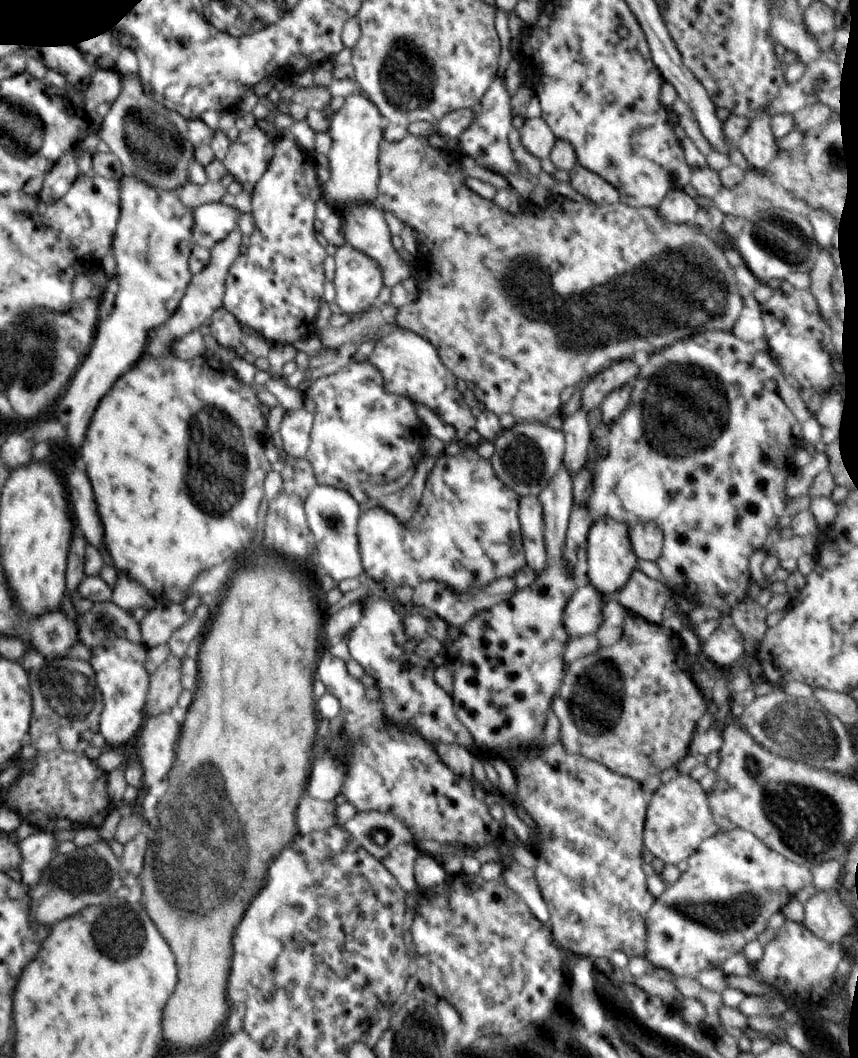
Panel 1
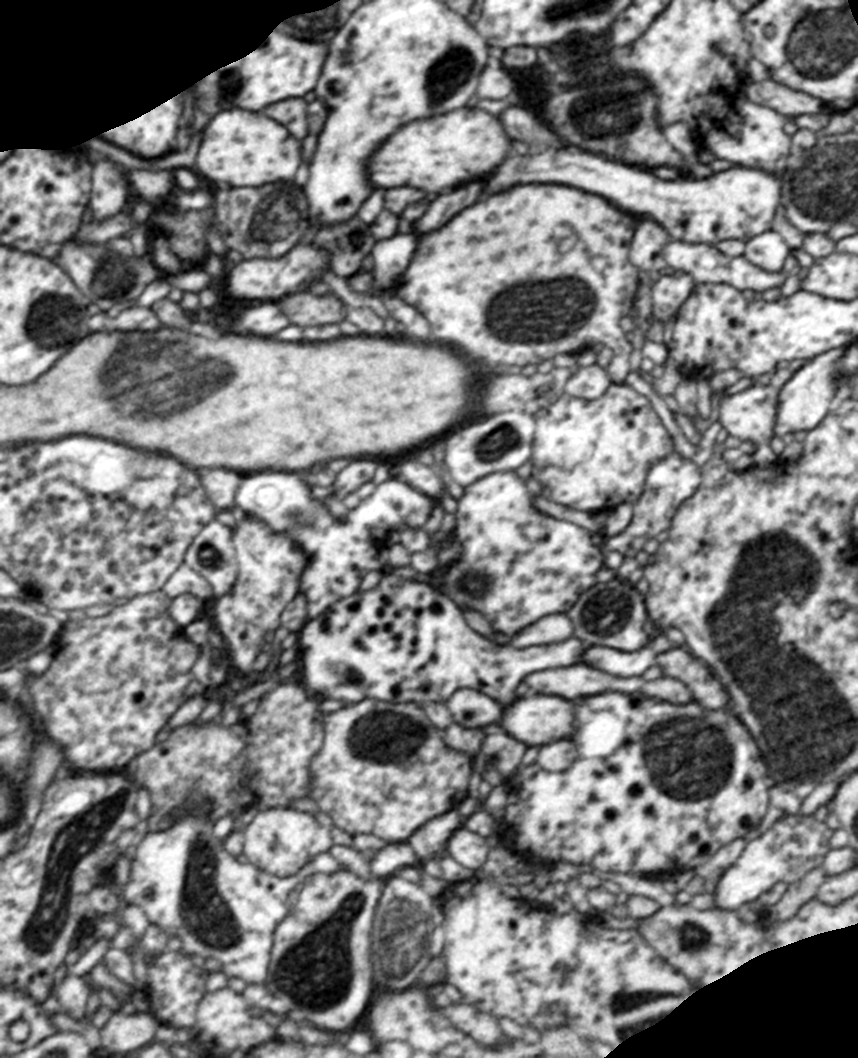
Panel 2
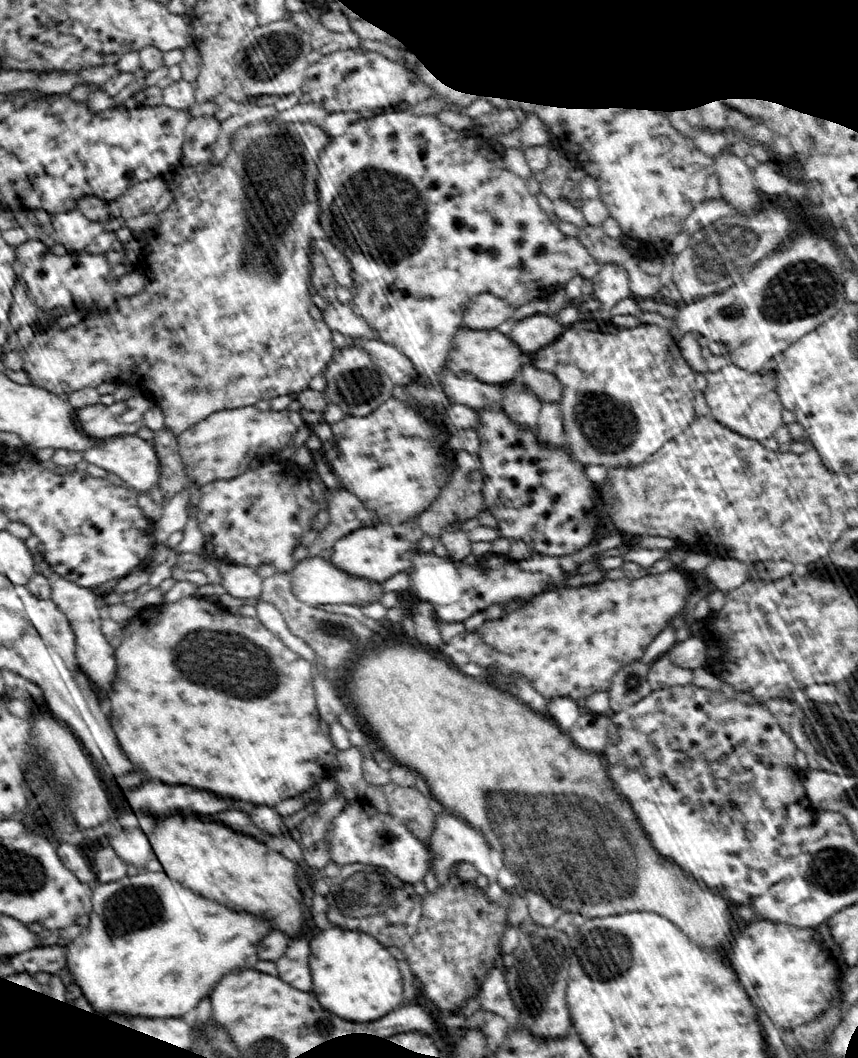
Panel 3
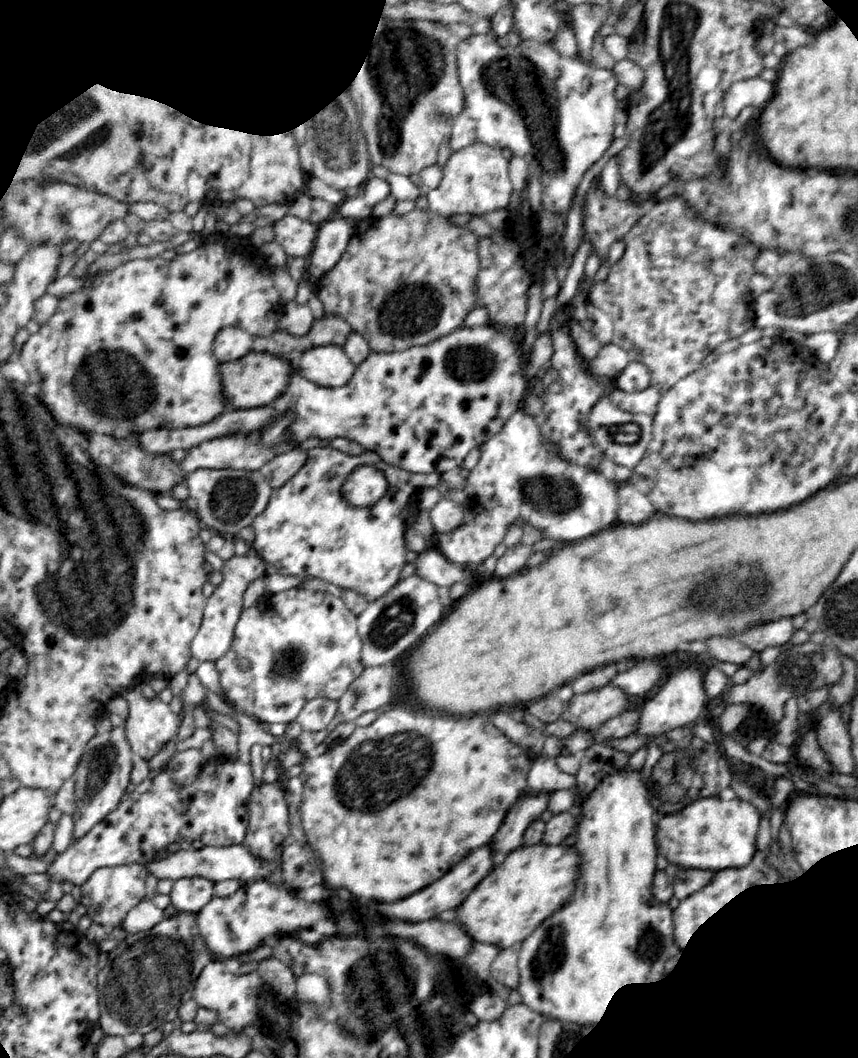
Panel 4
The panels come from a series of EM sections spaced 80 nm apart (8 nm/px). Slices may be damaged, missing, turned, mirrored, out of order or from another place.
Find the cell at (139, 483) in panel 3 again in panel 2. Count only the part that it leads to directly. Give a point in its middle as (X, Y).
(750, 416)

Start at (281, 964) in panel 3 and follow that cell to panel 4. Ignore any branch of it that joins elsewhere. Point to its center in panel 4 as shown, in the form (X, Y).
(686, 880)

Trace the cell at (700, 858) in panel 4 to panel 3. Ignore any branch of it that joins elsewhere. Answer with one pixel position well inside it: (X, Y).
(352, 975)

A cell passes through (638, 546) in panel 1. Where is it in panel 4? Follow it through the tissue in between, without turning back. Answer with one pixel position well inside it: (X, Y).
(232, 342)

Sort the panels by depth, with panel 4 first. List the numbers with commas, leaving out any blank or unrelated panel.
4, 2, 1, 3

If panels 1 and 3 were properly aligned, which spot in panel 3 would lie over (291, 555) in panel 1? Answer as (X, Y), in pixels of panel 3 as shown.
(343, 632)

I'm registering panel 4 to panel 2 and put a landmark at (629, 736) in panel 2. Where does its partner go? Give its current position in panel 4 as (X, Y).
(176, 392)

